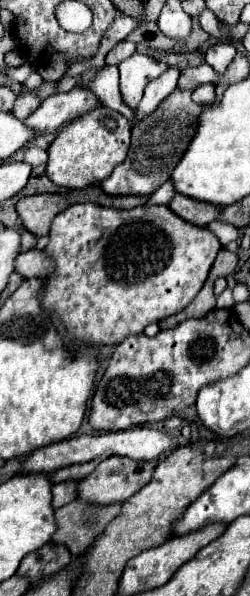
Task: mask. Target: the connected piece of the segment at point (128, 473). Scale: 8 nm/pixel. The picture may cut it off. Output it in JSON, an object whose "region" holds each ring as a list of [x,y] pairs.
{"region":[[[114,455],[80,481],[78,499],[100,505],[122,503],[152,479],[156,465],[158,461],[134,461],[130,457]]]}

